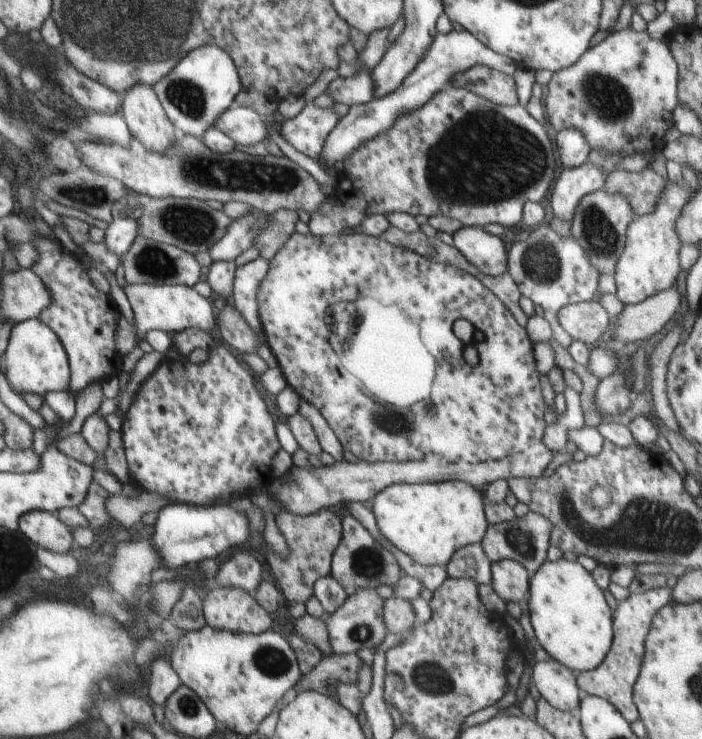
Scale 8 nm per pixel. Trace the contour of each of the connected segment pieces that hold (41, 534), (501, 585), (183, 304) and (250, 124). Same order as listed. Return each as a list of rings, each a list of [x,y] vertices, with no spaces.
[[[33,510],[19,518],[19,528],[38,547],[55,553],[70,551],[72,535],[70,527],[58,520],[50,511]]]
[[[502,559],[491,563],[492,588],[507,602],[521,603],[528,598],[530,574],[519,562]]]
[[[144,283],[127,284],[123,291],[134,313],[137,345],[142,342],[146,332],[150,332],[150,330],[162,330],[162,332],[172,335],[189,328],[198,328],[210,333],[215,326],[212,304],[192,287],[186,285],[151,285]]]
[[[233,104],[221,114],[214,127],[221,129],[235,143],[250,146],[268,138],[263,119],[251,108]]]

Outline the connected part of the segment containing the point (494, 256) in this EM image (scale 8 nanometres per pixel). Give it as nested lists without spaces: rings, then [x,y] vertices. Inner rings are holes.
[[[464,225],[453,234],[454,246],[484,274],[500,276],[507,271],[504,242],[481,226]]]

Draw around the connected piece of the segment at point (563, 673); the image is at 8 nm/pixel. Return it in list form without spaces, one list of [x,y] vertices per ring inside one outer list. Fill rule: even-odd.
[[[550,658],[548,662],[537,662],[533,666],[534,684],[554,708],[577,713],[583,697],[577,685],[577,673]]]

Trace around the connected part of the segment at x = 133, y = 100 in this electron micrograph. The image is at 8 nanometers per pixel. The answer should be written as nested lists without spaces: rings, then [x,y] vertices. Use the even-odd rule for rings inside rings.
[[[134,83],[122,95],[123,114],[132,136],[148,150],[163,153],[178,136],[158,95],[150,85]]]

